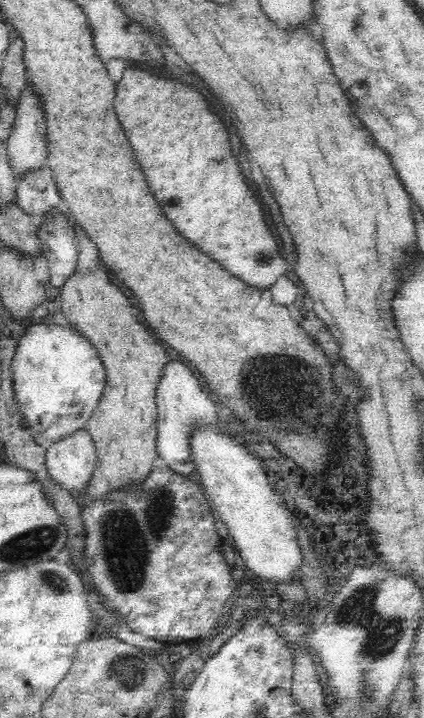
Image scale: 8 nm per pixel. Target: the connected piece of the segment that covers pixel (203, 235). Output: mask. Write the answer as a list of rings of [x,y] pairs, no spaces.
[[[127,65],[116,88],[114,108],[134,148],[136,160],[142,164],[146,180],[156,194],[156,200],[160,202],[172,224],[192,244],[200,246],[234,276],[252,286],[268,288],[278,278],[288,274],[286,270],[290,270],[291,266],[280,256],[276,240],[264,220],[265,210],[260,210],[261,202],[256,200],[257,196],[250,190],[250,185],[246,184],[242,166],[238,164],[232,152],[232,144],[228,142],[228,128],[224,128],[220,118],[212,114],[206,96],[196,86],[176,78],[162,78],[156,72],[140,66]]]

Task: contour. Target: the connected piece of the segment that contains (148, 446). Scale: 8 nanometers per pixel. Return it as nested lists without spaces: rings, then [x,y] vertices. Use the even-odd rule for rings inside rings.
[[[76,266],[56,291],[62,300],[60,316],[92,341],[106,369],[106,386],[100,402],[85,424],[92,435],[98,462],[82,499],[96,499],[113,488],[143,479],[153,469],[152,462],[158,456],[155,386],[168,357],[158,338],[144,326],[132,302],[112,284],[110,274],[102,266],[87,273]]]

